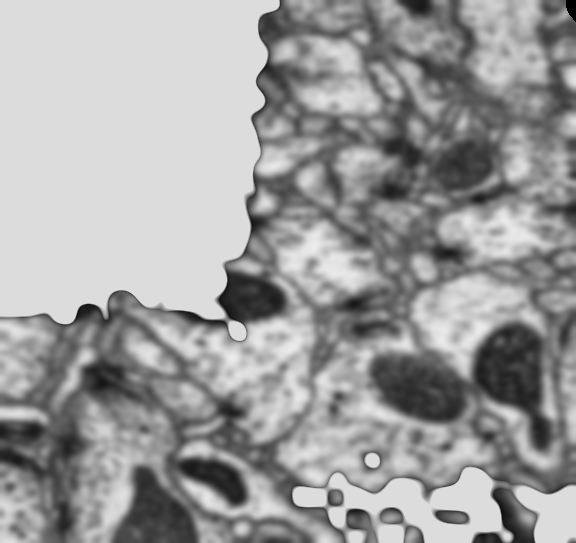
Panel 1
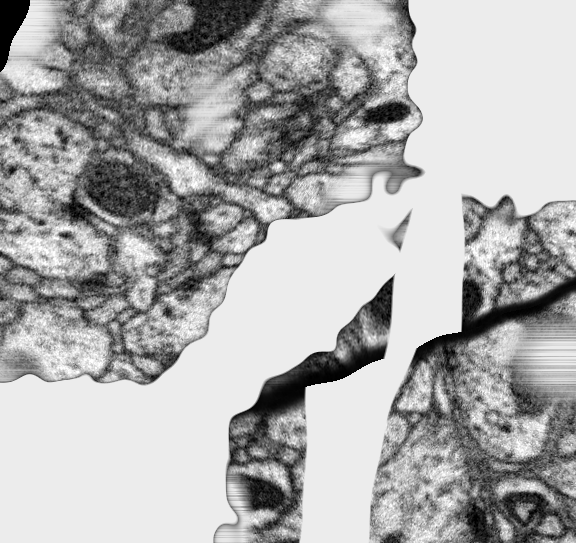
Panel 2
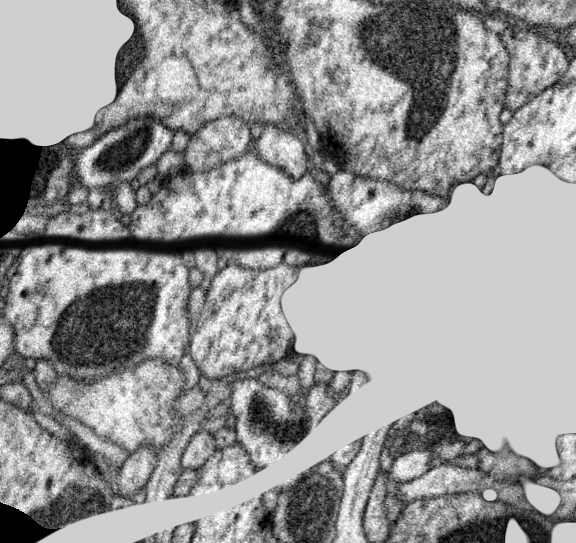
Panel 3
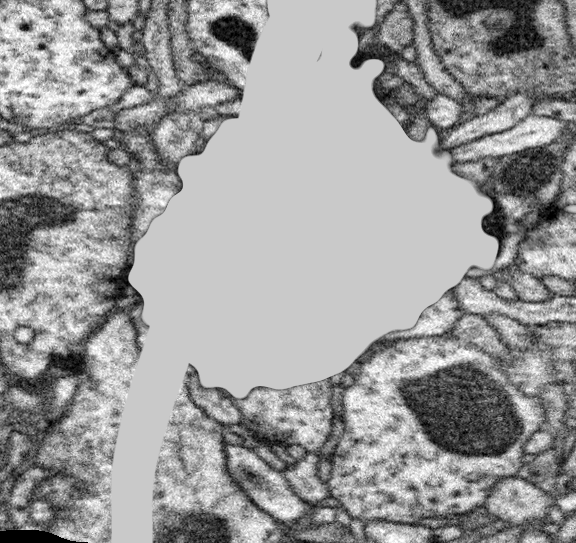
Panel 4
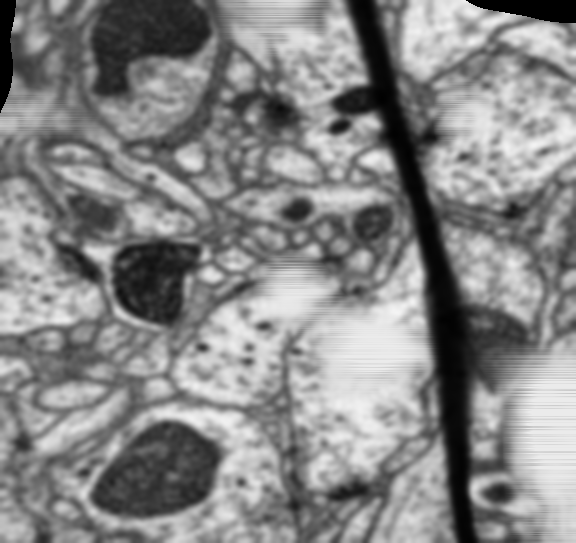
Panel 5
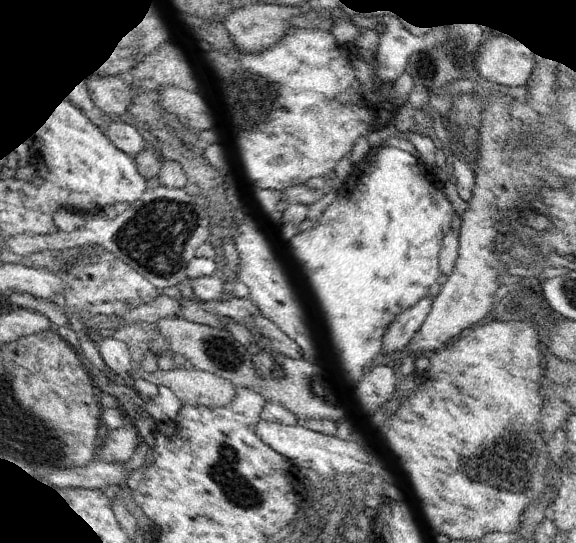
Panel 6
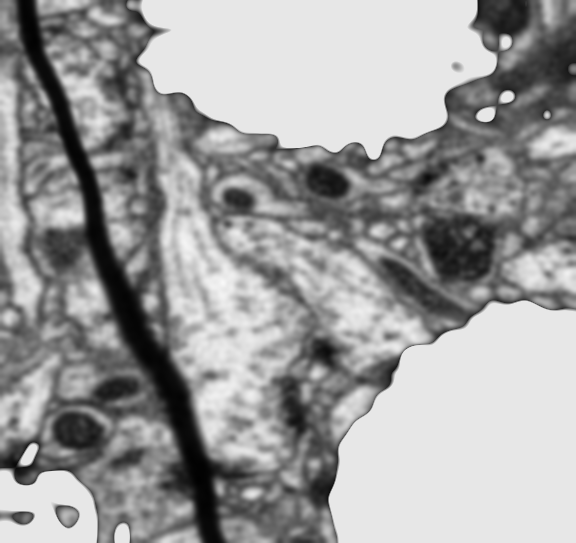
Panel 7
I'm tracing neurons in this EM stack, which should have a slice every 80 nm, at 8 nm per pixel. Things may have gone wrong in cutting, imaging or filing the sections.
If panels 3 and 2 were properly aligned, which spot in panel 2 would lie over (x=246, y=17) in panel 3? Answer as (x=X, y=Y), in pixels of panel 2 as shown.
(x=468, y=478)

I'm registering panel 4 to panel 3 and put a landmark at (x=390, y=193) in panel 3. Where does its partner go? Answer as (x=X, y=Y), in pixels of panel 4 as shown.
(x=138, y=219)

